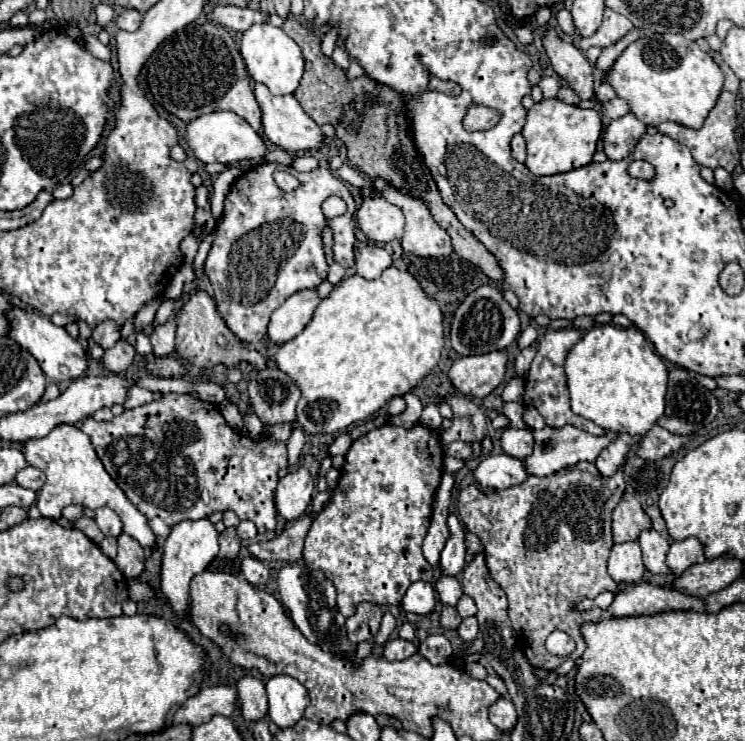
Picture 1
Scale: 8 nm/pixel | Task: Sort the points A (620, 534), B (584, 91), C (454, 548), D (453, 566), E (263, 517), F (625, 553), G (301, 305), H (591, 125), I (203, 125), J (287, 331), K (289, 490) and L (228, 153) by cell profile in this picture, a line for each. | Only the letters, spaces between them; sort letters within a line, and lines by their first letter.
A
B
C D
E
F
G J
H
I L
K

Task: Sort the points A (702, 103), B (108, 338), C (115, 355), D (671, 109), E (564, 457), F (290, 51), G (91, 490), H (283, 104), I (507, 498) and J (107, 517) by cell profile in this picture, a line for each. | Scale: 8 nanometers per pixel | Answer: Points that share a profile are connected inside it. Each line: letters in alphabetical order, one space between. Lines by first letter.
A D
B
C
E
F
G
H
I
J

